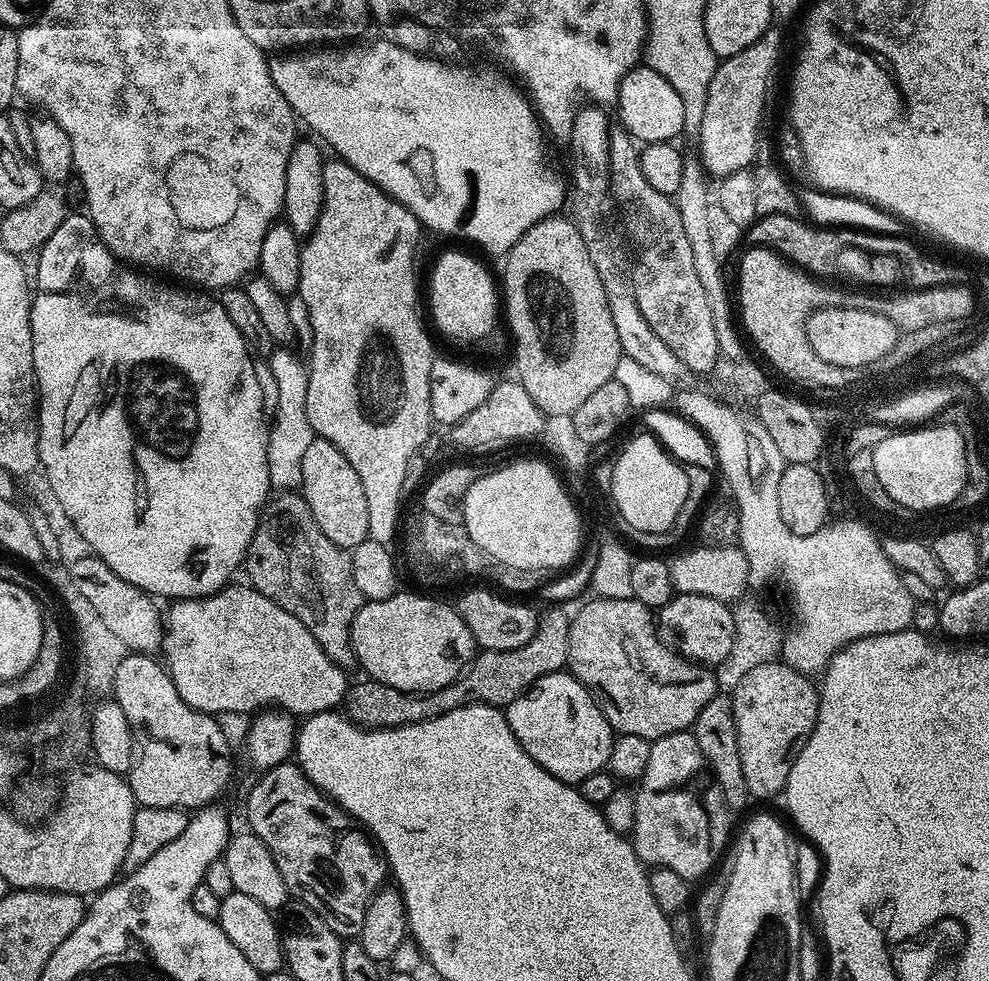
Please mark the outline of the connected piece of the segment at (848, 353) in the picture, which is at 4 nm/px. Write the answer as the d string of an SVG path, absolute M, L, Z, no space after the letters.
M824 307L817 308L808 317L808 337L810 346L814 346L814 354L818 354L822 362L860 368L878 362L887 354L896 344L898 330L890 318L882 318L882 314L870 310Z

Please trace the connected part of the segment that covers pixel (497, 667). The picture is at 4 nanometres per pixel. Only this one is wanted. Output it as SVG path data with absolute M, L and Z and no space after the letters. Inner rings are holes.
M556 606L547 610L549 612L545 616L543 613L539 617L534 638L530 638L526 646L518 646L518 650L481 651L460 677L445 688L413 694L371 678L364 678L361 684L353 683L346 697L348 719L370 728L395 728L402 724L417 724L419 720L433 720L450 710L458 710L463 704L489 704L498 709L513 704L526 689L538 682L538 678L561 671L568 663L569 617L564 617Z

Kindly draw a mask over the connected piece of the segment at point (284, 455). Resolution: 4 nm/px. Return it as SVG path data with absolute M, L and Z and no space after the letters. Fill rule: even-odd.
M284 346L277 347L267 357L267 361L274 372L279 389L278 406L275 415L271 417L268 434L268 482L273 489L290 492L300 488L302 458L314 439L310 418L306 418L308 369L301 357L299 360L294 353L287 352Z

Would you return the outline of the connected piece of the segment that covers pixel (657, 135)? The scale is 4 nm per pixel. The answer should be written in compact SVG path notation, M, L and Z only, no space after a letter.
M647 66L631 68L618 86L614 111L620 115L619 127L627 132L633 140L644 144L657 144L663 140L675 141L684 129L684 107L678 90L670 86L662 74Z

